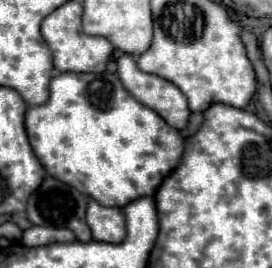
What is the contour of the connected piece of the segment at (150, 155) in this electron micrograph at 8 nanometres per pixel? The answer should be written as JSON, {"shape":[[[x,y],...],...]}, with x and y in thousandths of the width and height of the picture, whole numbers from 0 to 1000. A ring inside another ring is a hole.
{"shape":[[[221,272],[184,302],[184,369],[162,392],[103,399],[96,489],[110,541],[162,631],[213,675],[235,675],[390,772],[456,772],[478,750],[574,728],[596,668],[654,623],[676,563],[676,511],[625,474],[551,399],[478,369],[478,340],[434,310],[434,280],[382,272]]]}

